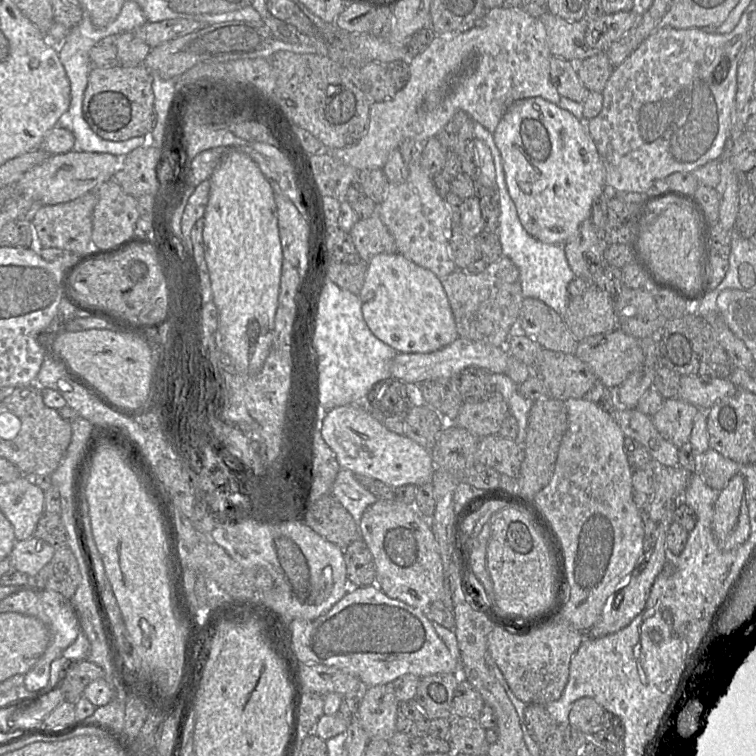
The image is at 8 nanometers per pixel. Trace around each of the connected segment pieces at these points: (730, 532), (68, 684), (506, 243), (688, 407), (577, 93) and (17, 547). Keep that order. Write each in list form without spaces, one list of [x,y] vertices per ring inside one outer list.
[[[742,475],[732,477],[719,491],[714,505],[712,532],[717,546],[723,551],[731,551],[747,540],[750,522]]]
[[[88,660],[72,662],[56,687],[60,687],[64,700],[76,704],[84,688],[92,681],[104,678],[103,669]]]
[[[474,122],[474,136],[485,142],[494,161],[500,206],[499,227],[496,234],[501,243],[502,255],[509,258],[517,266],[524,298],[536,298],[563,317],[571,298],[568,293],[568,285],[576,277],[568,264],[564,244],[542,243],[527,233],[519,220],[515,204],[509,195],[501,154],[494,142],[493,134],[480,123]]]
[[[679,397],[667,398],[651,419],[658,432],[680,448],[689,443],[694,418],[699,410]]]
[[[552,56],[550,77],[561,97],[584,103],[590,94],[590,91],[582,85],[579,79],[576,63]]]
[[[35,536],[16,540],[9,554],[11,568],[34,577],[52,559],[55,550],[53,545]]]

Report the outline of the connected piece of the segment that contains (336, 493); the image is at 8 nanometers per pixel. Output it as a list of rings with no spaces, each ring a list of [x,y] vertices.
[[[341,468],[333,483],[331,494],[351,514],[357,524],[366,508],[378,500],[356,481],[353,472]]]

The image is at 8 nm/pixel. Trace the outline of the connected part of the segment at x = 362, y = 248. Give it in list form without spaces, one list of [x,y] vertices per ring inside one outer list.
[[[377,213],[368,219],[359,220],[349,234],[364,263],[378,254],[399,253],[394,237]]]

